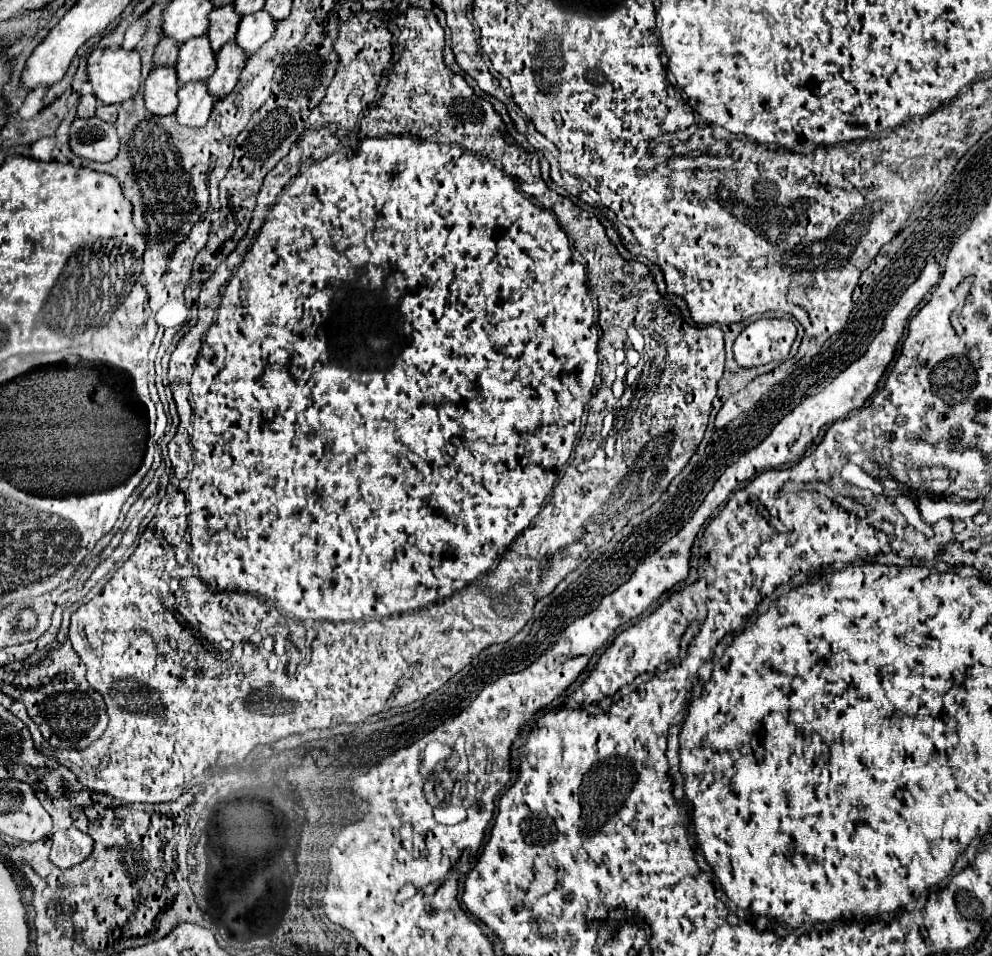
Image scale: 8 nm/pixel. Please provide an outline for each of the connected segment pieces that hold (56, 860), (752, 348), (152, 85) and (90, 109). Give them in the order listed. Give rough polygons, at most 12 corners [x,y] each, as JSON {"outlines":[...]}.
{"outlines":[[[77,828],[53,834],[49,860],[59,868],[83,862],[93,840]],[[761,318],[733,344],[743,368],[785,360],[797,336],[791,320]],[[173,66],[151,70],[145,80],[145,108],[167,116],[177,110]],[[85,94],[79,100],[77,116],[95,116],[97,100],[93,94]]]}

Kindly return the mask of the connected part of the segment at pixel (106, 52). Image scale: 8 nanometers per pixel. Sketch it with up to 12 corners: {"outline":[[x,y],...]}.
{"outline":[[95,48],[87,78],[99,102],[139,90],[135,50]]}

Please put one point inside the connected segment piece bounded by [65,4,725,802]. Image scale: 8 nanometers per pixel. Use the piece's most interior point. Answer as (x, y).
(449, 345)

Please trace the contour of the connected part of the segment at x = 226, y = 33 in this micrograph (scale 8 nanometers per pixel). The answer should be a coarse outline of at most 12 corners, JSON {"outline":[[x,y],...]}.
{"outline":[[229,6],[209,14],[207,36],[213,52],[233,40],[239,14]]}

